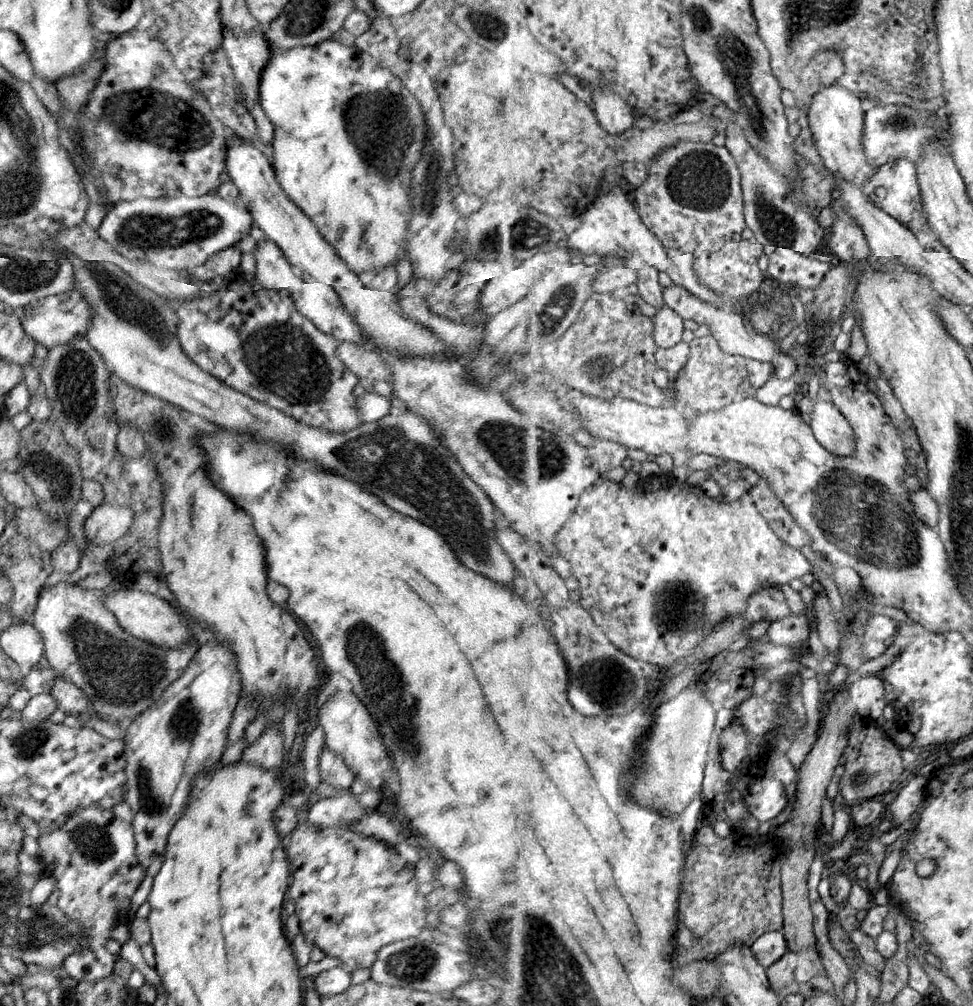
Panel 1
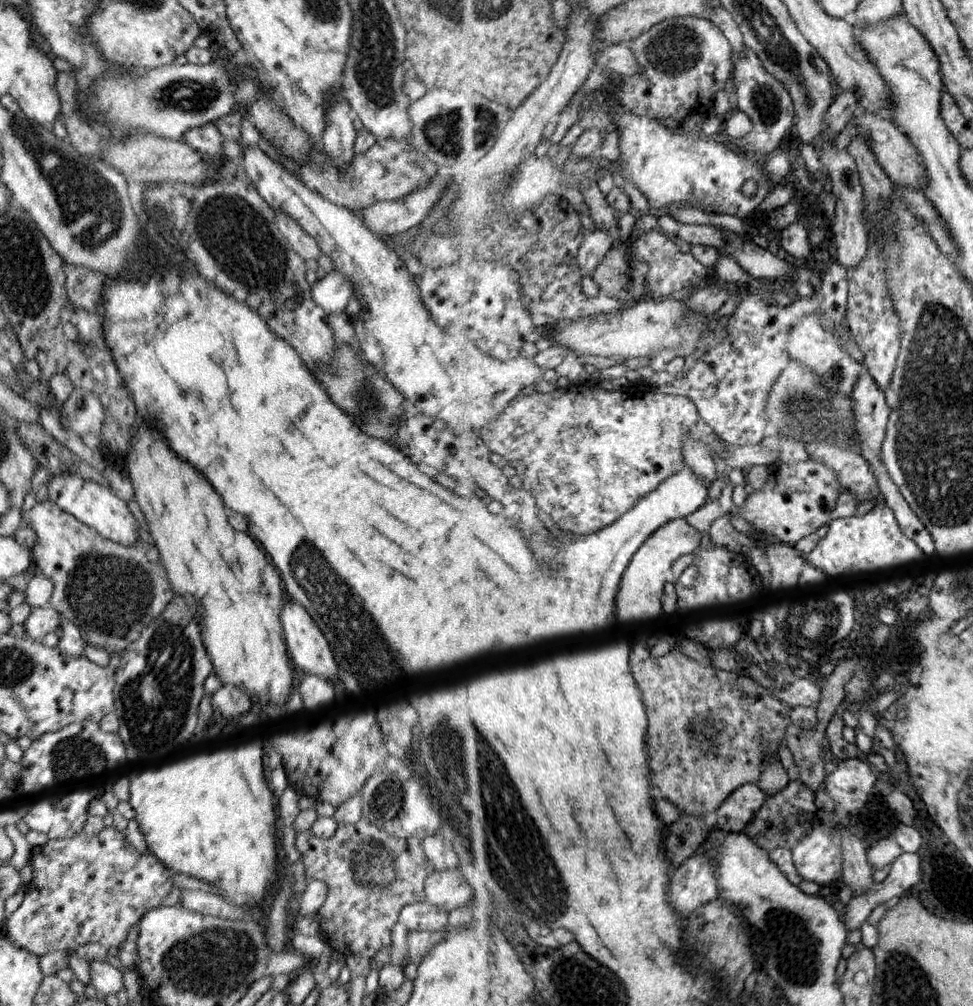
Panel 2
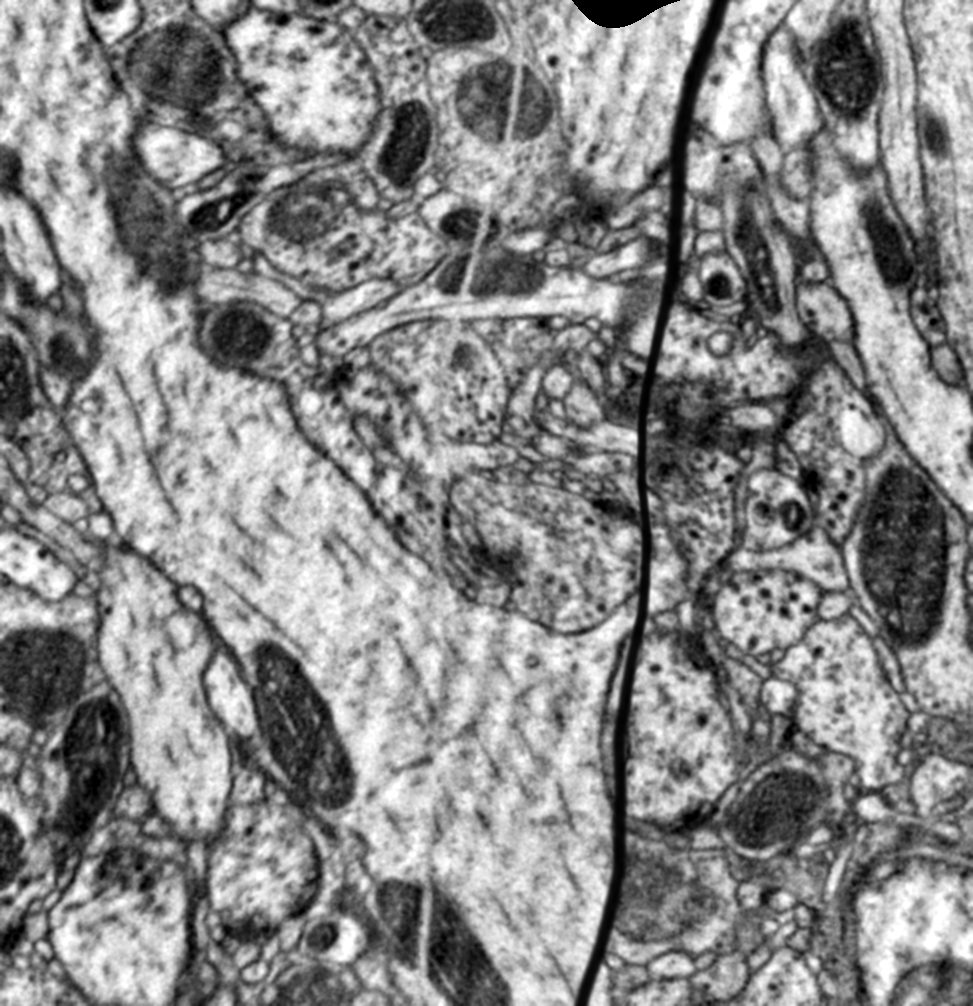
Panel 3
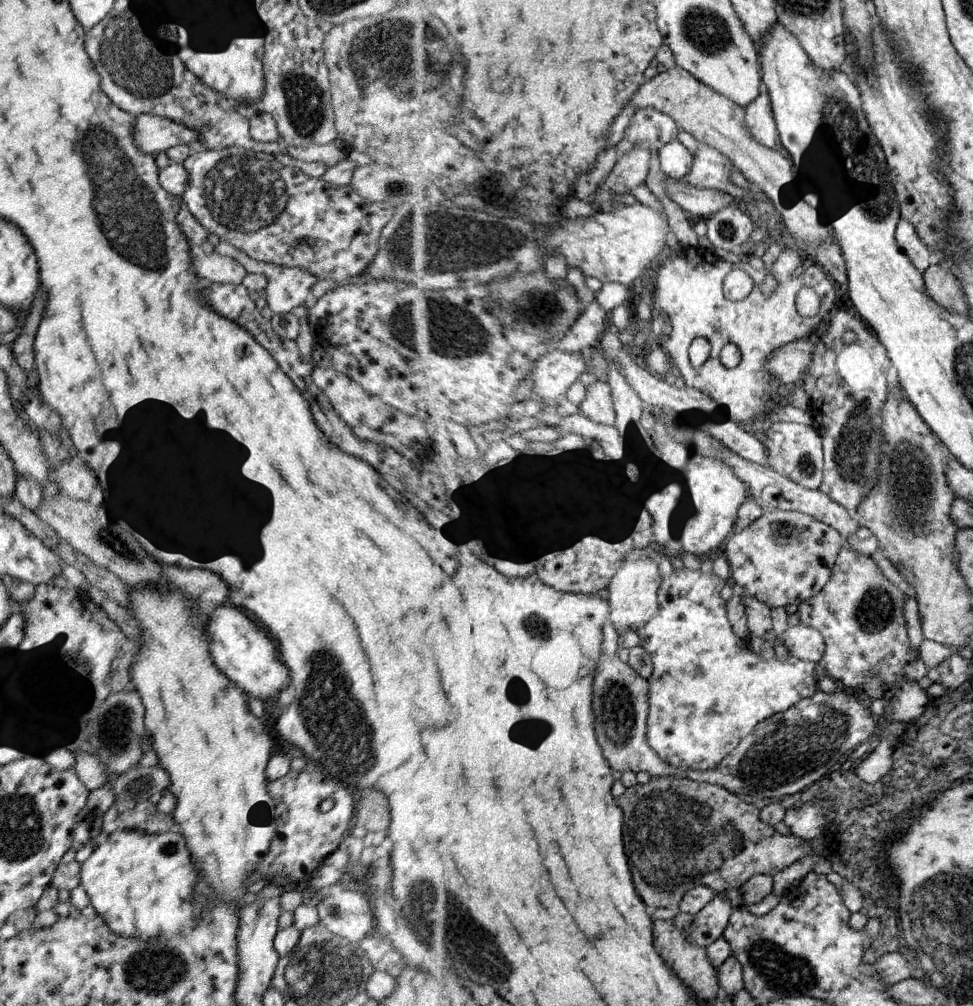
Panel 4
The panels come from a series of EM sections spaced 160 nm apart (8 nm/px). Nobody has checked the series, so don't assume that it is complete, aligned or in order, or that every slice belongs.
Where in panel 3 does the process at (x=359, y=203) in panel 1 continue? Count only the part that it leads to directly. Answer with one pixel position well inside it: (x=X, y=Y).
(x=310, y=76)

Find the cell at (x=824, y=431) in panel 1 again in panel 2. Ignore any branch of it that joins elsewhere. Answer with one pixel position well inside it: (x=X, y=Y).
(x=809, y=342)

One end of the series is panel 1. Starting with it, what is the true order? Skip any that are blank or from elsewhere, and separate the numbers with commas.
1, 2, 3, 4

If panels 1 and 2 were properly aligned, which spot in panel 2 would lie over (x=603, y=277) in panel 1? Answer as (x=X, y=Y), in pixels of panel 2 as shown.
(x=537, y=170)

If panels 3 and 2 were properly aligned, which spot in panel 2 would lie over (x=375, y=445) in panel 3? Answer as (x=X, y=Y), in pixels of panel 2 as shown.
(x=400, y=392)

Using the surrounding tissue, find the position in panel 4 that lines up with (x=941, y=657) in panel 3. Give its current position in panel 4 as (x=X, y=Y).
(x=951, y=595)

